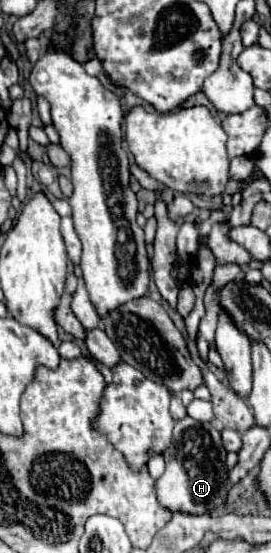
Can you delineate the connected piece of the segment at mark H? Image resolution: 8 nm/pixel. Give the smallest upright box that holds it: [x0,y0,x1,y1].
[157,417,227,515]

